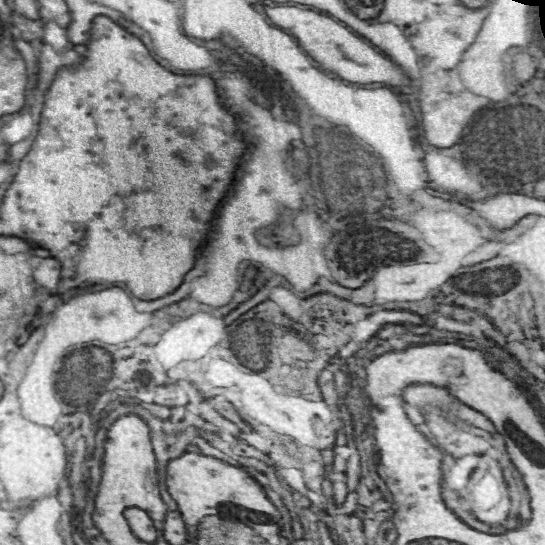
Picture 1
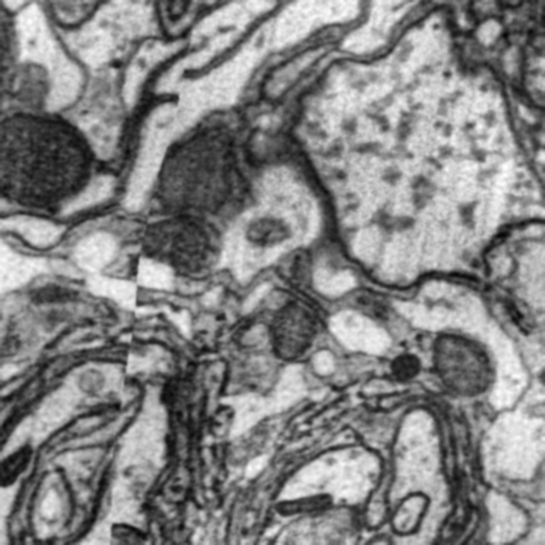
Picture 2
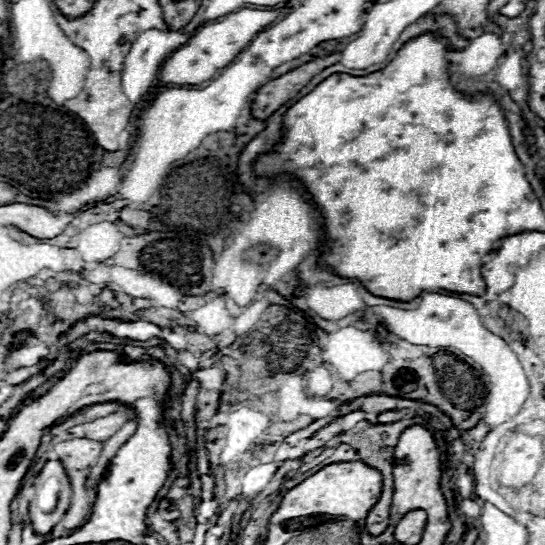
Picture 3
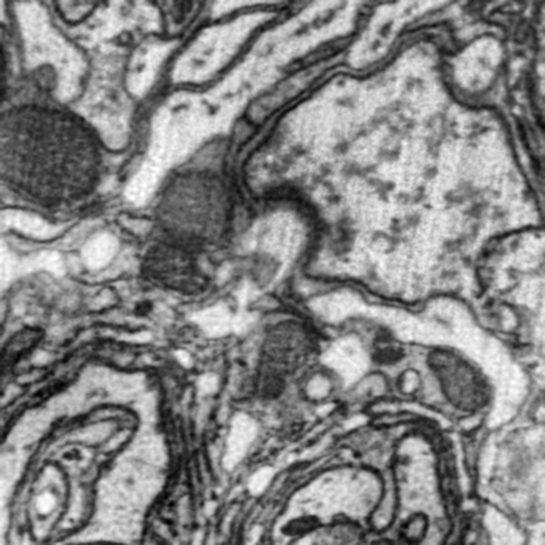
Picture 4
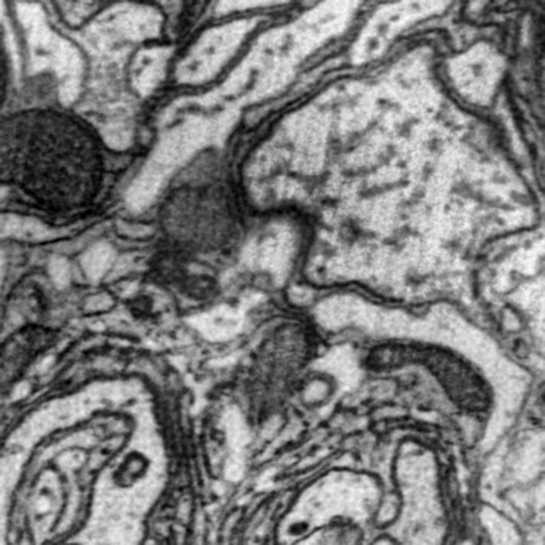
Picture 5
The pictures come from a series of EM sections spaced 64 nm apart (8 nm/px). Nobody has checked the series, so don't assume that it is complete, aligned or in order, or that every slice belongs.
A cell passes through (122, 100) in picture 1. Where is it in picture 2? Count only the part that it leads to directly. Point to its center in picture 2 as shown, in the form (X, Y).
(419, 159)

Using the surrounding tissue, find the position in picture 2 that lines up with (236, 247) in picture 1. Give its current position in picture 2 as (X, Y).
(310, 234)

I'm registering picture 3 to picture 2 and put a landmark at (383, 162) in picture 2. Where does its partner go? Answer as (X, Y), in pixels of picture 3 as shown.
(381, 175)

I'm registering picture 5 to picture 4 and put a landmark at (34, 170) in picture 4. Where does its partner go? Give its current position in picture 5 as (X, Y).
(34, 170)

